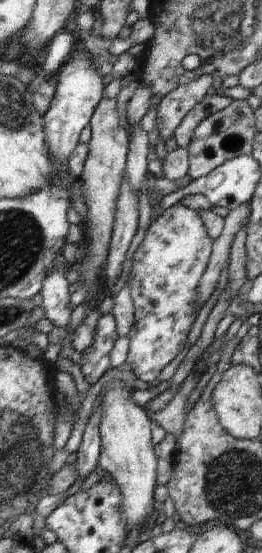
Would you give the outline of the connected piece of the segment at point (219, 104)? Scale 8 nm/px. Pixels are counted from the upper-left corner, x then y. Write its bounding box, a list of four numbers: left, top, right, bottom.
[174,90,232,148]

